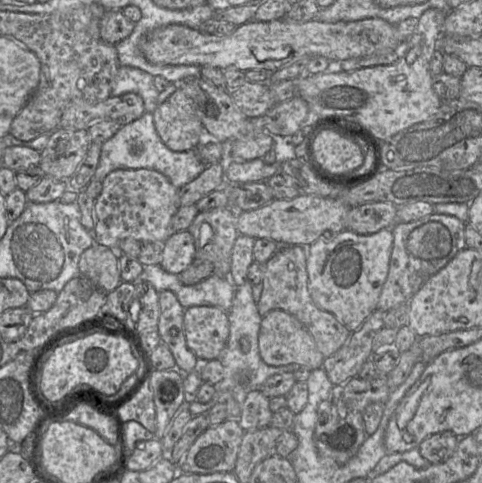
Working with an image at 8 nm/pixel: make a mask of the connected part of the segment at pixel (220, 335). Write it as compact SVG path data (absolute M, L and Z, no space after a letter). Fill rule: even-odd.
M212 306L185 308L186 343L199 361L217 359L230 335L228 312Z

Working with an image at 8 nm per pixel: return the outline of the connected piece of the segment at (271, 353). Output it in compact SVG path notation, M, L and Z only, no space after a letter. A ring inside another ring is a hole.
M281 309L269 311L262 317L258 342L260 356L270 366L299 364L315 370L322 367L325 359L305 326L295 316Z

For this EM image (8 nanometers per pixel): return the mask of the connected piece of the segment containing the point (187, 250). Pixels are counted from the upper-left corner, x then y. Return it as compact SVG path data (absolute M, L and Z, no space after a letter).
M188 230L173 233L163 243L163 255L160 266L167 272L179 275L196 258L194 238Z

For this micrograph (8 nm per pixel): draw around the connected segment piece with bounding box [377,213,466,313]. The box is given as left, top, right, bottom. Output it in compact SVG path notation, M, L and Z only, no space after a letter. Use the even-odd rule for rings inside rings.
M435 213L417 221L396 223L391 228L394 241L390 267L377 309L386 313L401 304L409 303L429 278L466 248L465 228L466 222L454 216Z

